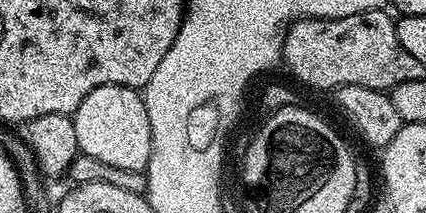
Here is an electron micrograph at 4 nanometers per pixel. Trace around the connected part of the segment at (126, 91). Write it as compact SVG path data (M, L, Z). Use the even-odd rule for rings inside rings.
M116 84L93 90L73 114L80 153L91 155L100 162L123 170L142 172L151 157L151 131L149 114L143 105L142 95L136 89Z

